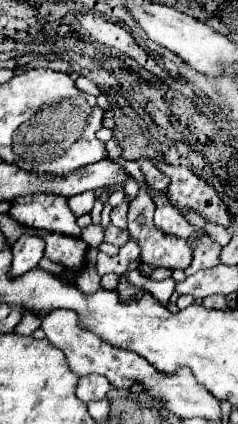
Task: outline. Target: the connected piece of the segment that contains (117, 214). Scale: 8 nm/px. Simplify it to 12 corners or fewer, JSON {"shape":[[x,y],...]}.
{"shape":[[121,202],[111,212],[111,224],[127,228],[127,202]]}

